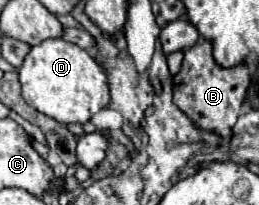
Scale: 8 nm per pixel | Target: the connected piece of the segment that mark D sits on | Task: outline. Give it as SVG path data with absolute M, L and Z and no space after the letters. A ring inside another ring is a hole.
M63 38L45 40L31 48L19 68L23 100L35 110L63 124L85 124L101 108L109 106L109 82L101 64L83 48Z

